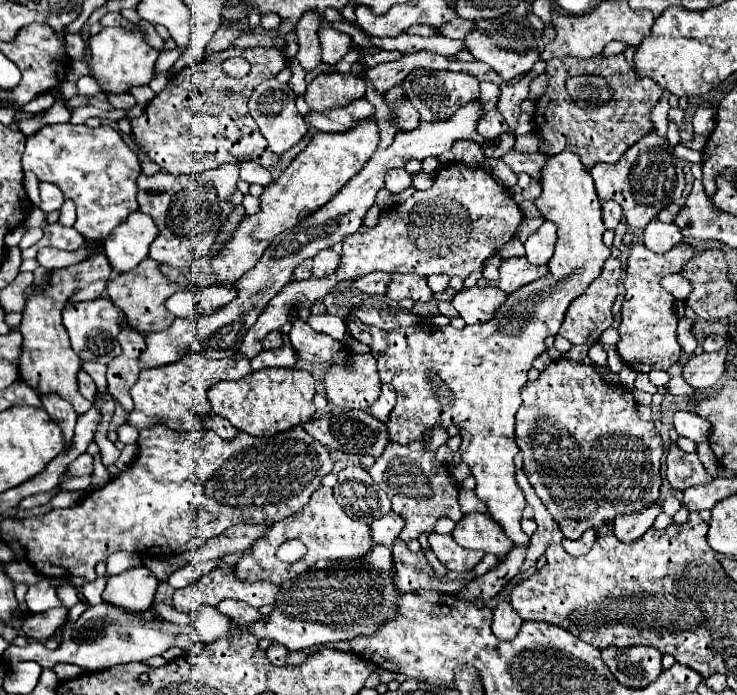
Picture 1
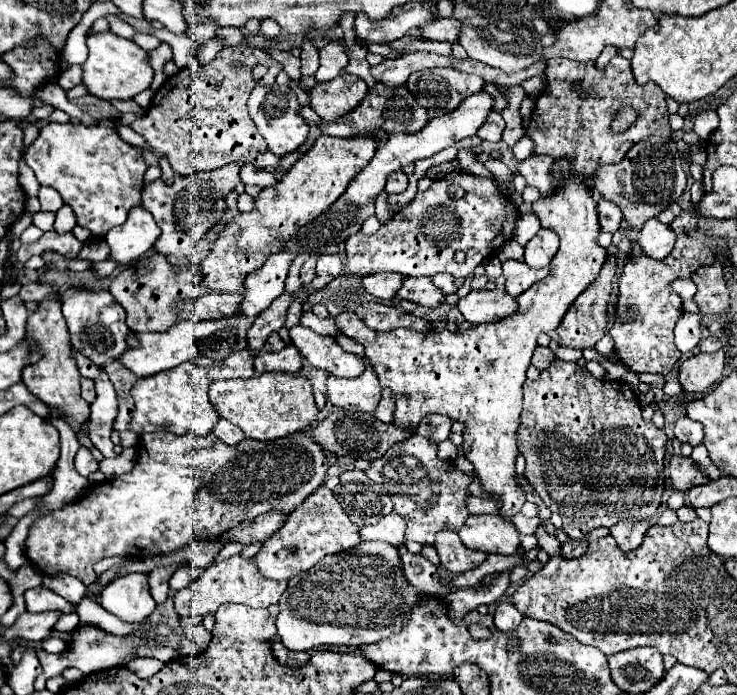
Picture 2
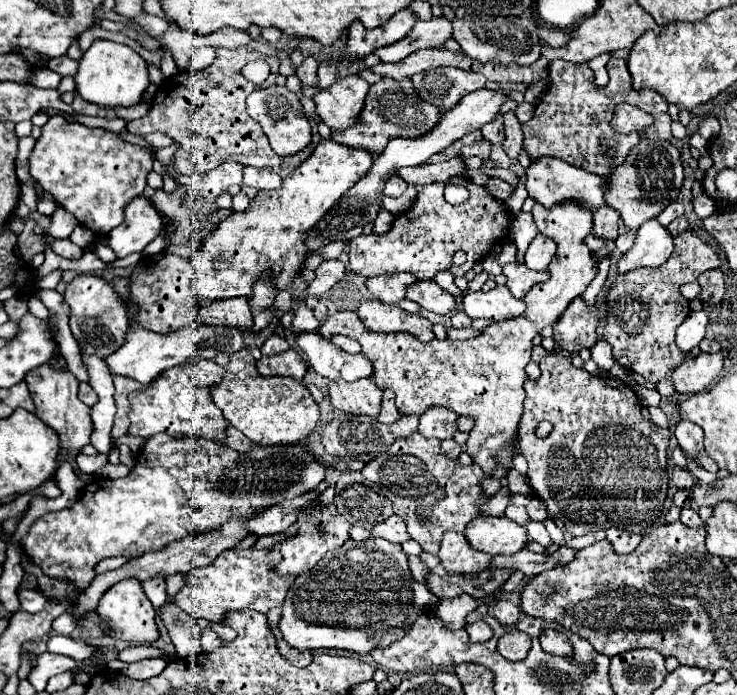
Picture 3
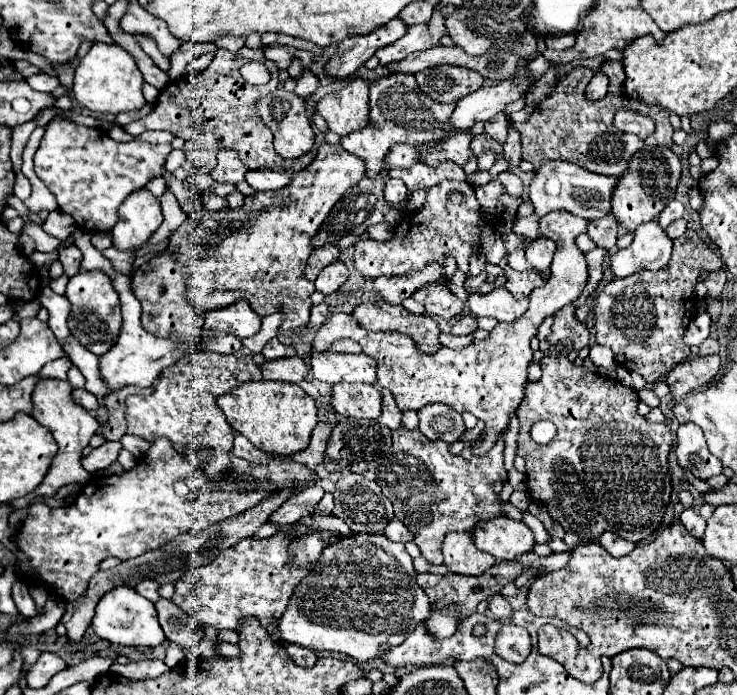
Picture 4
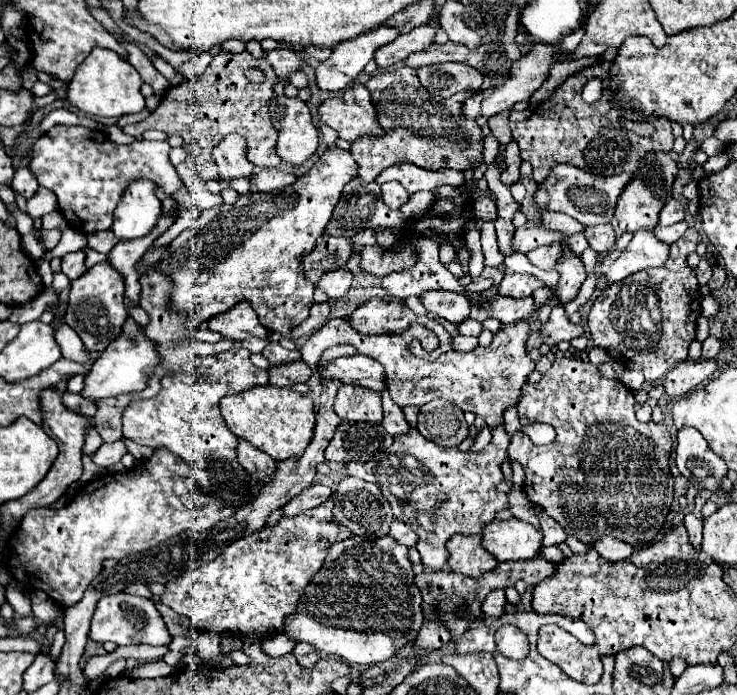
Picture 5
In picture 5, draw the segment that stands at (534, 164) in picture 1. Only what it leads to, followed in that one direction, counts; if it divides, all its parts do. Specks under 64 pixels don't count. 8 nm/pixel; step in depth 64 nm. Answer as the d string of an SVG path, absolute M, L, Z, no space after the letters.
M556 164L550 174L538 184L534 192L534 204L536 204L536 218L530 222L534 226L540 226L540 216L544 212L564 212L582 222L584 226L594 226L594 224L604 224L614 218L614 206L618 200L618 194L622 192L622 186L630 182L632 174L618 174L618 176L598 176L590 174L586 170L580 170L570 164Z

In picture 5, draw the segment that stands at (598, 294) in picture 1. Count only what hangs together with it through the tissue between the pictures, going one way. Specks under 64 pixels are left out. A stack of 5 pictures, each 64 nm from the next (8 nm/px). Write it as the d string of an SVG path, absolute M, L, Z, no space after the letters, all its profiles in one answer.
M554 306L550 314L550 322L540 328L542 340L548 346L556 346L562 340L574 340L584 336L584 328L580 324L572 324L566 310L562 306Z

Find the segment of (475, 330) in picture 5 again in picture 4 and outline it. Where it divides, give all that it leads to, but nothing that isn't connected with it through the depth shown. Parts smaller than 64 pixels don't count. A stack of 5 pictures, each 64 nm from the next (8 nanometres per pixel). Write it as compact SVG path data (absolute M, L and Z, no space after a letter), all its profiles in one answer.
M460 314L458 320L452 324L452 334L470 334L472 330L476 330L476 318L470 314Z

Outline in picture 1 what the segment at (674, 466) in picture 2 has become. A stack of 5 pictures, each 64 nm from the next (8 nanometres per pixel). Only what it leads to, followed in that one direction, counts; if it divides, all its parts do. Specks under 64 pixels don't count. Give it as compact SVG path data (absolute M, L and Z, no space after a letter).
M674 442L670 444L666 456L666 478L674 490L686 490L690 486L708 484L714 480L698 460L698 454L688 454Z

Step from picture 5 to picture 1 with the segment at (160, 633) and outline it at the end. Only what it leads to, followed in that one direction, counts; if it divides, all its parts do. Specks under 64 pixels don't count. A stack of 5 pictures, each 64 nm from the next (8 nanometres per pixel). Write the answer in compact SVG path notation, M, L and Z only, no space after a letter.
M146 566L130 568L118 576L108 576L104 602L122 606L130 612L144 612L152 606L158 580Z

